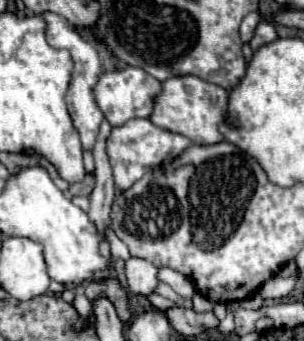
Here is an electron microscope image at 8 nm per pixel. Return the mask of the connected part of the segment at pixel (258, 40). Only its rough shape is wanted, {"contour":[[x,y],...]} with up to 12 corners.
{"contour":[[261,22],[251,38],[251,48],[257,50],[277,38],[271,22]]}

